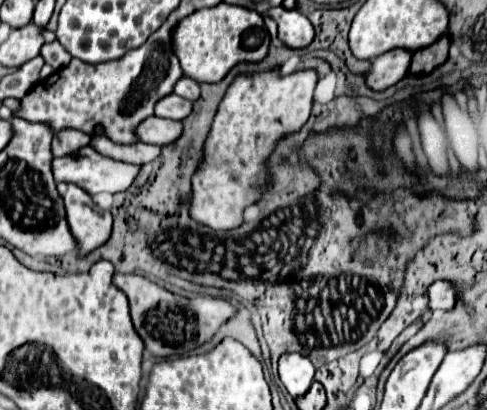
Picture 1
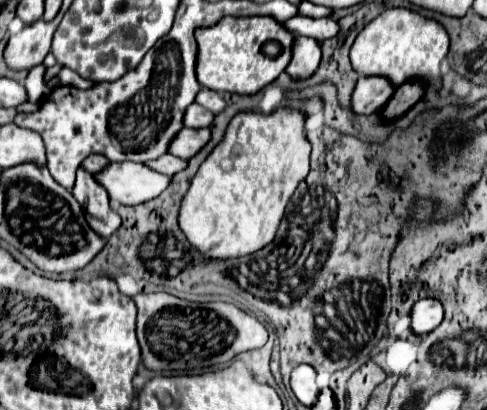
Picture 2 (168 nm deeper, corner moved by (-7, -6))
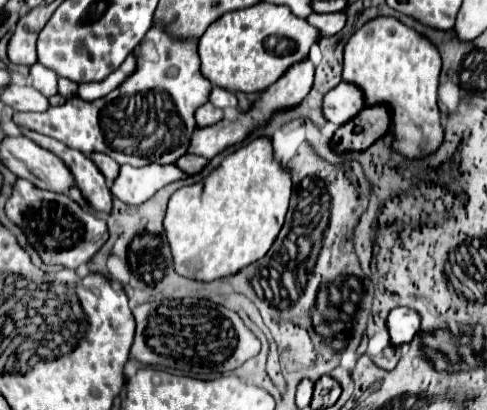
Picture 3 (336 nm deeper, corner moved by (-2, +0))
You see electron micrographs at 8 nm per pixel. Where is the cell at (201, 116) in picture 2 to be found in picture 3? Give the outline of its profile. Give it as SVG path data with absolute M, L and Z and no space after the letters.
M205 104L197 110L195 114L197 118L197 124L203 128L203 126L211 126L211 124L217 124L219 120L223 120L223 110L213 106L213 104Z

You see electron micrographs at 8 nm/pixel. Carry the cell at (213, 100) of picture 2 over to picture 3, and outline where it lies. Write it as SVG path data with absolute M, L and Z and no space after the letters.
M213 88L211 90L211 96L209 96L209 102L215 104L217 108L227 108L227 106L237 106L237 98L233 92L229 90L223 90L223 88Z

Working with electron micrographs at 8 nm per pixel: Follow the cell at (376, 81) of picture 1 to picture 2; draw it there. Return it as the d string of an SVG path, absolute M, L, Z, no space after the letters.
M360 76L352 94L352 110L358 114L372 114L382 110L392 98L396 86L384 76Z

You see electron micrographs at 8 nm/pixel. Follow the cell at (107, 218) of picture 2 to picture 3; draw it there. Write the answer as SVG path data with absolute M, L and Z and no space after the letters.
M19 128L23 136L31 138L33 142L37 142L41 148L47 148L49 152L57 154L73 172L75 176L75 184L77 188L81 190L81 194L87 198L87 202L91 204L93 210L99 210L99 212L105 212L109 214L111 212L111 194L109 194L109 188L105 184L105 178L103 174L99 172L99 168L89 160L89 156L85 156L83 152L79 150L73 150L65 144L61 144L59 140L55 138L49 138L49 136L43 136L39 132L31 132L27 128Z

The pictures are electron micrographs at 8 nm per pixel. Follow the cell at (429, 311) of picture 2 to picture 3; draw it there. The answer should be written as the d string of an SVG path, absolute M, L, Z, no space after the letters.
M393 308L387 316L387 332L391 338L391 346L401 346L413 340L419 330L419 314L411 308Z

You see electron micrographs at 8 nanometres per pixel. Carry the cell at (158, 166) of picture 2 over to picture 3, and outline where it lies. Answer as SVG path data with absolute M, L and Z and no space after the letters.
M185 154L183 158L177 160L177 166L179 166L181 170L185 170L187 174L199 174L207 164L209 164L207 158L195 156L195 154Z

